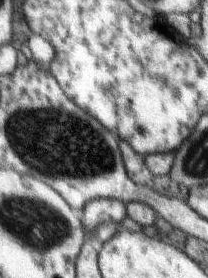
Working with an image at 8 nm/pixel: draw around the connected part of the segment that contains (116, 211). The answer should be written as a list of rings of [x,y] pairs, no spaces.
[[[96,199],[88,203],[84,210],[83,228],[88,238],[94,238],[95,230],[102,222],[120,222],[127,216],[127,204],[118,199]]]

